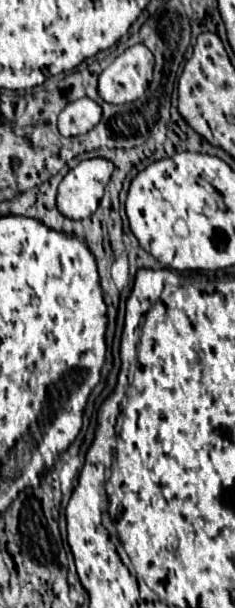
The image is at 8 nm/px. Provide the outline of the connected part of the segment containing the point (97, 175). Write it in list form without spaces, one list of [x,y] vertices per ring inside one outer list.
[[[85,159],[73,167],[57,189],[57,209],[67,219],[85,219],[95,213],[103,189],[113,173],[107,159]]]

